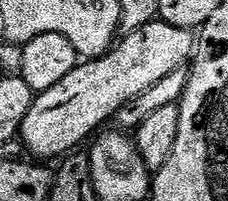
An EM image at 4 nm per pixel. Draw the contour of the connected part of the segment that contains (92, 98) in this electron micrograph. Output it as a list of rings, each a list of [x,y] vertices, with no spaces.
[[[159,20],[146,24],[146,28],[138,28],[138,32],[123,35],[107,54],[81,61],[70,76],[33,97],[18,135],[23,149],[29,150],[33,154],[29,155],[36,160],[63,159],[69,152],[83,147],[80,145],[87,143],[103,122],[111,123],[122,104],[134,100],[146,88],[170,76],[170,72],[187,67],[197,45],[193,31],[174,28],[174,24]]]

